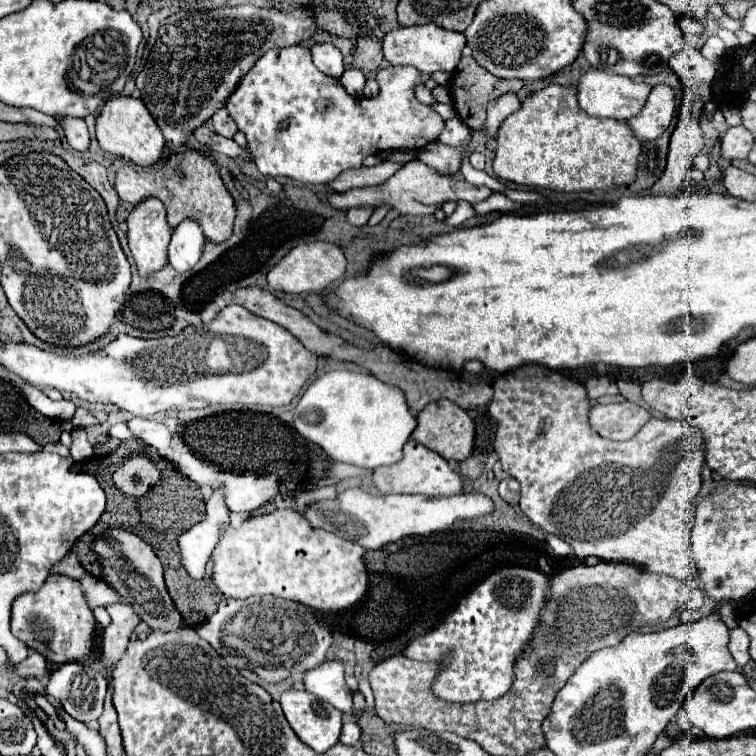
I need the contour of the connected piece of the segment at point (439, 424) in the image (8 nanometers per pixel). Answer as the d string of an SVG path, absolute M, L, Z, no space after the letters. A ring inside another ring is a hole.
M437 400L431 402L423 412L417 414L417 428L413 432L413 438L427 446L429 450L441 454L445 460L455 460L463 462L473 454L473 444L475 444L475 424L471 416L453 404L451 400Z

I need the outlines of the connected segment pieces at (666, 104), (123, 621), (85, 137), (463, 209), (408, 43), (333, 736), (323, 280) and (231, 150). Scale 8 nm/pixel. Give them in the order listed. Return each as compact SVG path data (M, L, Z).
M659 84L651 90L645 108L627 124L641 142L651 142L667 130L673 112L675 112L675 92L667 84Z
M125 602L107 606L107 612L111 614L111 624L103 630L101 658L103 658L103 664L105 664L107 674L109 674L115 666L115 662L119 662L119 658L125 654L131 632L141 620L135 614L135 610Z
M57 116L59 122L63 124L63 132L67 136L67 142L77 150L77 152L89 152L89 142L91 142L91 136L89 136L89 130L87 130L87 124L79 118L63 118L63 116Z
M459 202L457 210L455 210L451 216L445 218L445 224L447 224L447 226L457 226L457 222L467 220L467 218L471 218L471 216L475 216L471 204L469 204L469 202Z
M435 24L397 28L389 34L385 34L385 38L383 38L383 54L389 60L389 64L393 64L393 66L409 64L409 66L415 66L425 76L429 76L437 70L453 72L461 58L463 48L465 48L465 36L461 32L451 32L451 30L445 30Z
M305 690L283 692L279 702L299 740L315 752L327 752L339 742L343 714L331 704L311 696Z
M313 242L313 244L301 244L295 250L291 250L283 260L279 260L267 274L267 283L270 289L281 288L281 291L292 294L308 294L321 292L325 286L329 286L333 280L341 278L345 272L347 260L343 252L327 242Z
M218 135L218 143L215 143L211 150L225 154L231 158L240 158L245 162L253 162L253 157L248 148L239 148L239 145L233 140Z

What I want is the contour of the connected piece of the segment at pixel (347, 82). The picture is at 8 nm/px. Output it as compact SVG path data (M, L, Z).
M349 68L349 70L345 70L339 82L343 84L343 88L345 88L351 96L355 96L355 98L363 98L365 74L363 74L361 70L357 70L357 68Z

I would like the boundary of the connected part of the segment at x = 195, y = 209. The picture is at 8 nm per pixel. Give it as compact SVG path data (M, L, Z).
M195 150L171 154L167 162L151 168L121 168L115 178L115 190L121 200L133 206L137 206L141 200L149 196L159 198L167 210L167 224L171 228L175 228L185 218L193 218L199 222L207 242L219 244L227 240L233 232L235 202L223 186L223 180L215 164Z

